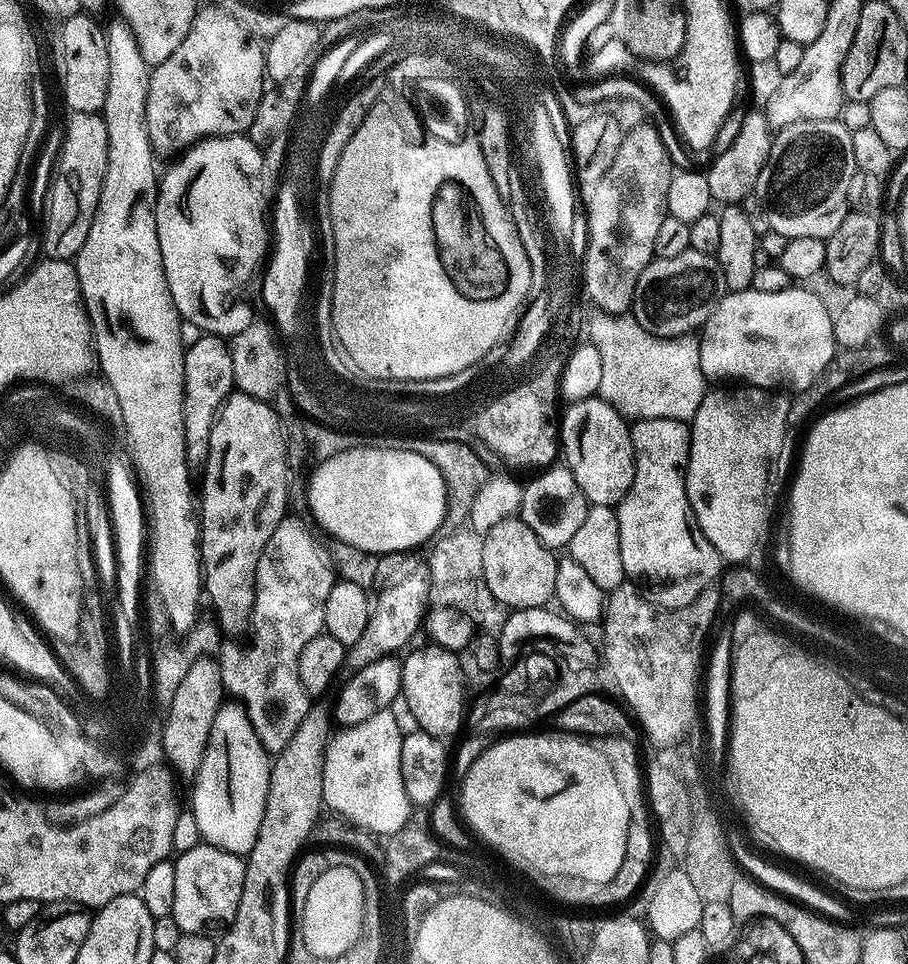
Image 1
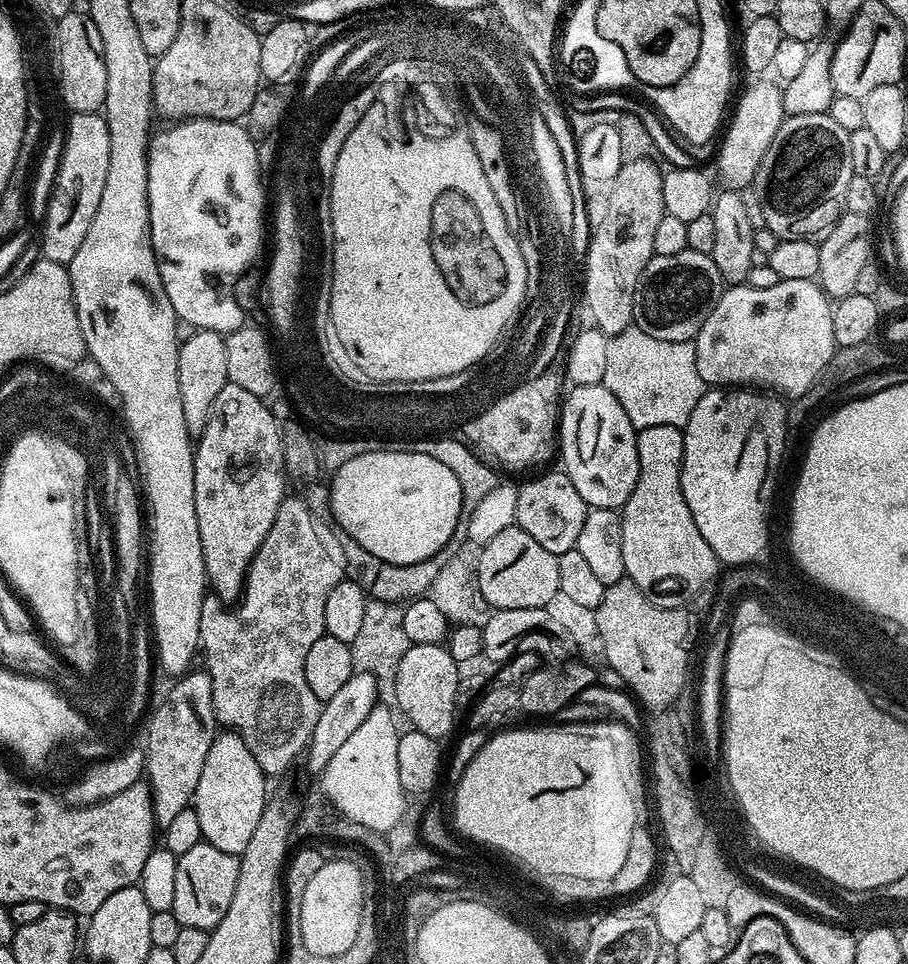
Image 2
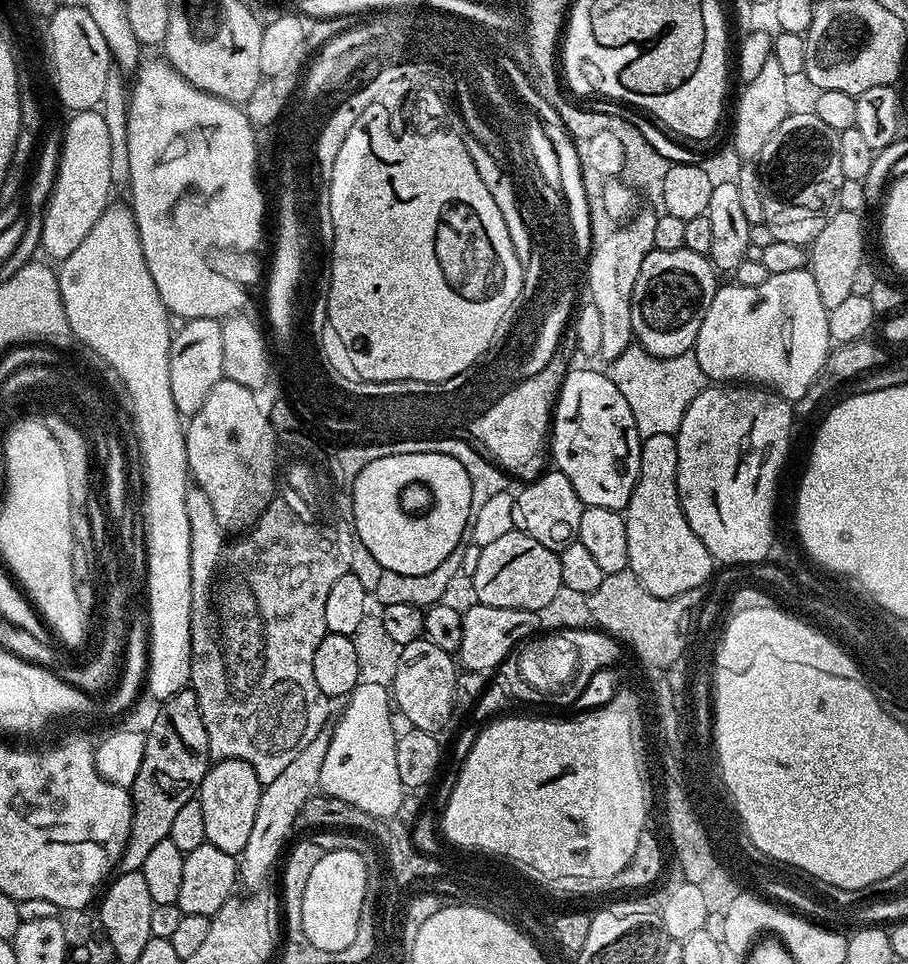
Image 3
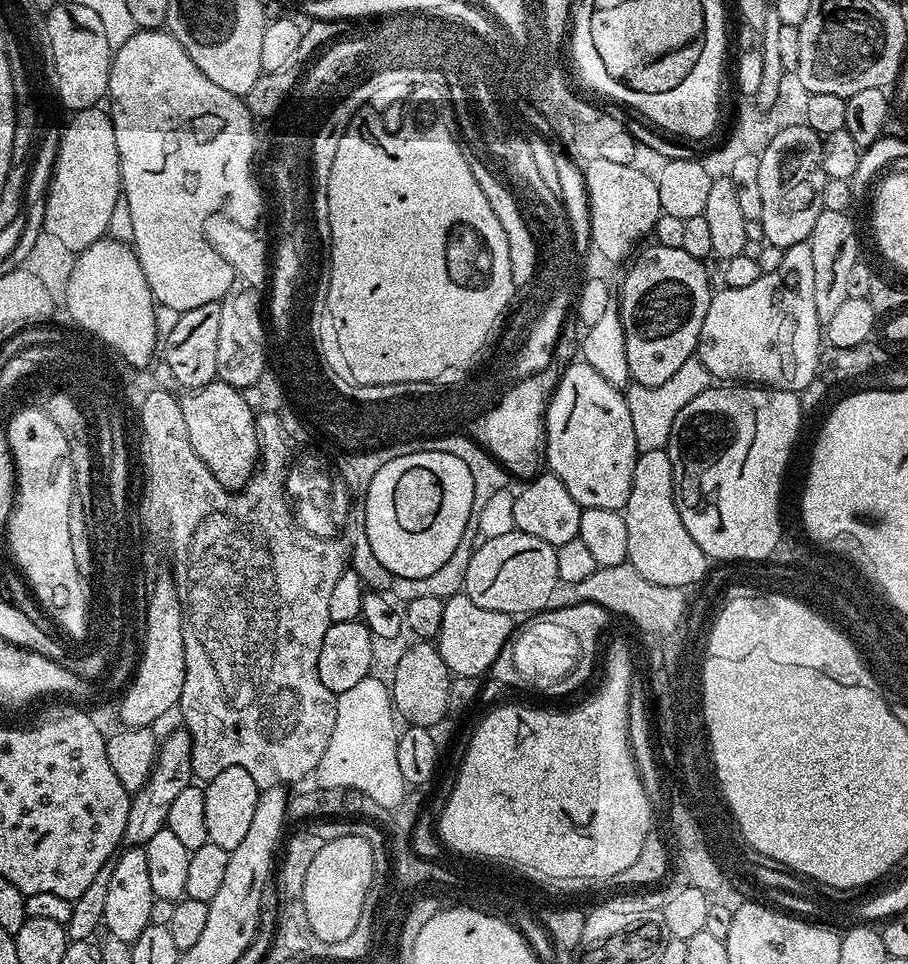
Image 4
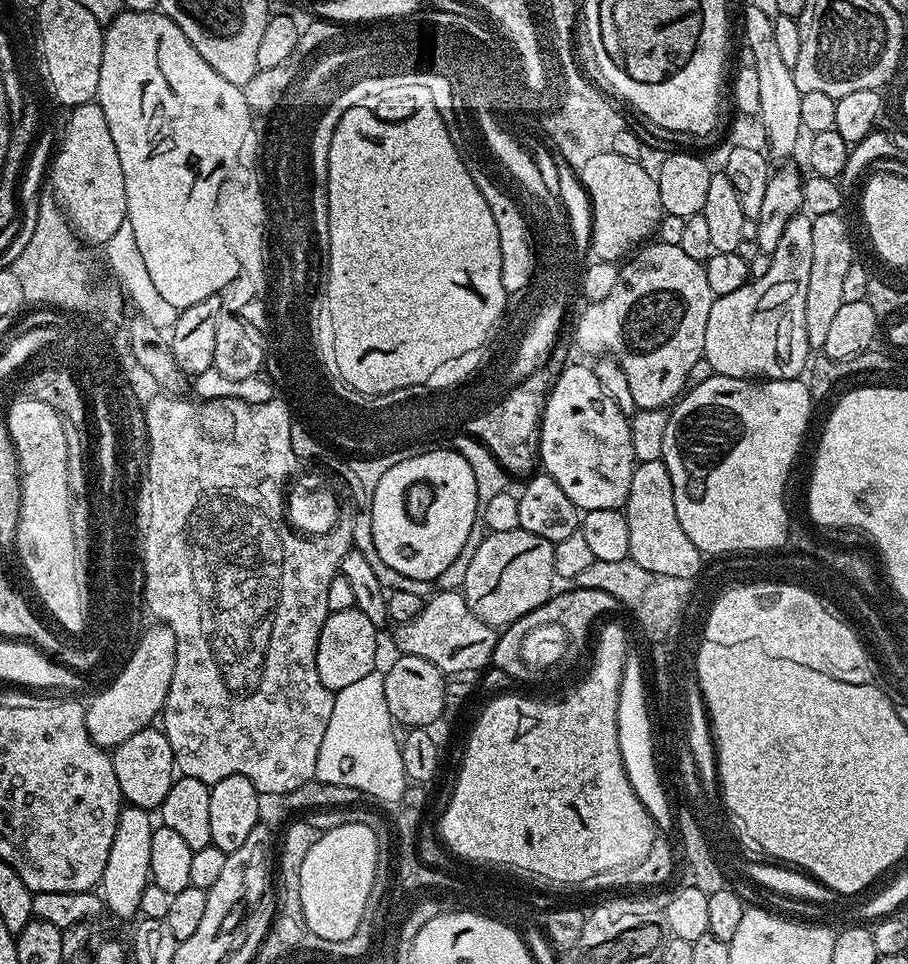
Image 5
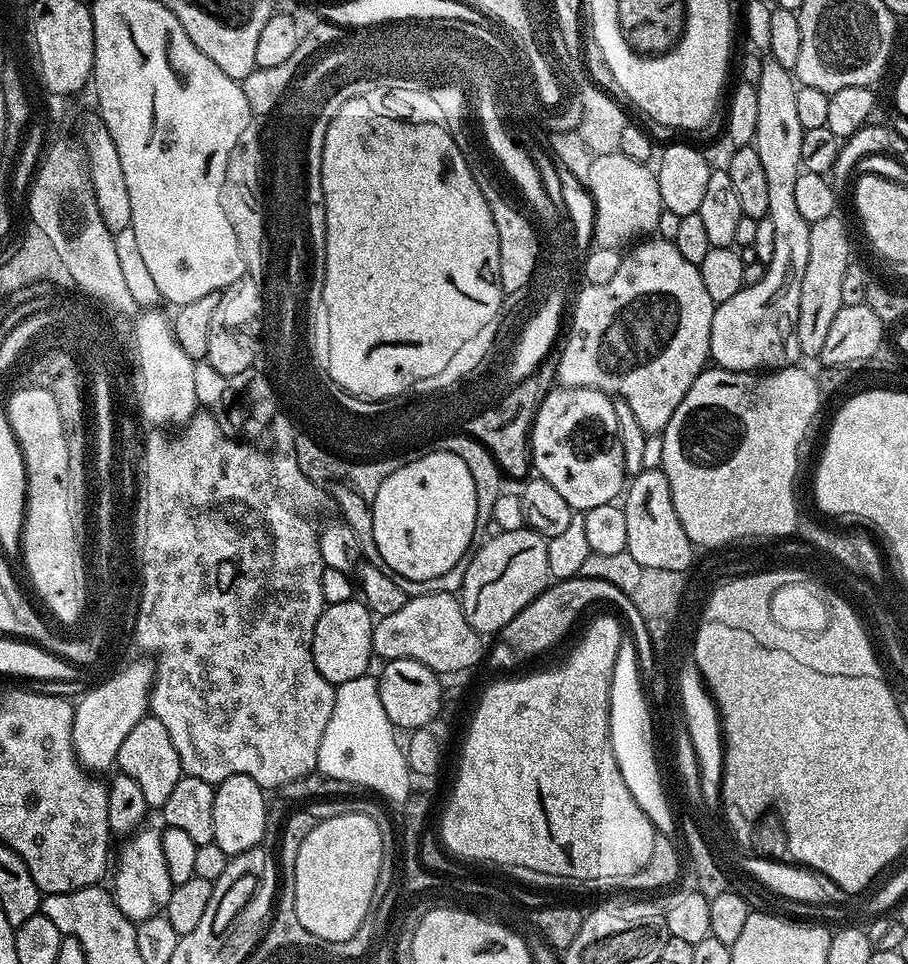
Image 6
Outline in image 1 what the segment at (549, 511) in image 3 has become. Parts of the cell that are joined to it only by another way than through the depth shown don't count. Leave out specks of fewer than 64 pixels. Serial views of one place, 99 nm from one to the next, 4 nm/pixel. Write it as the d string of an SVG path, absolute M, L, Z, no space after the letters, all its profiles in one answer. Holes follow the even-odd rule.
M549 466L537 471L533 475L536 477L529 484L523 485L518 516L526 522L526 526L530 526L530 530L534 530L534 534L538 534L547 548L564 550L574 538L578 526L582 526L590 505L578 482L574 482L572 471L567 466L556 467Z

